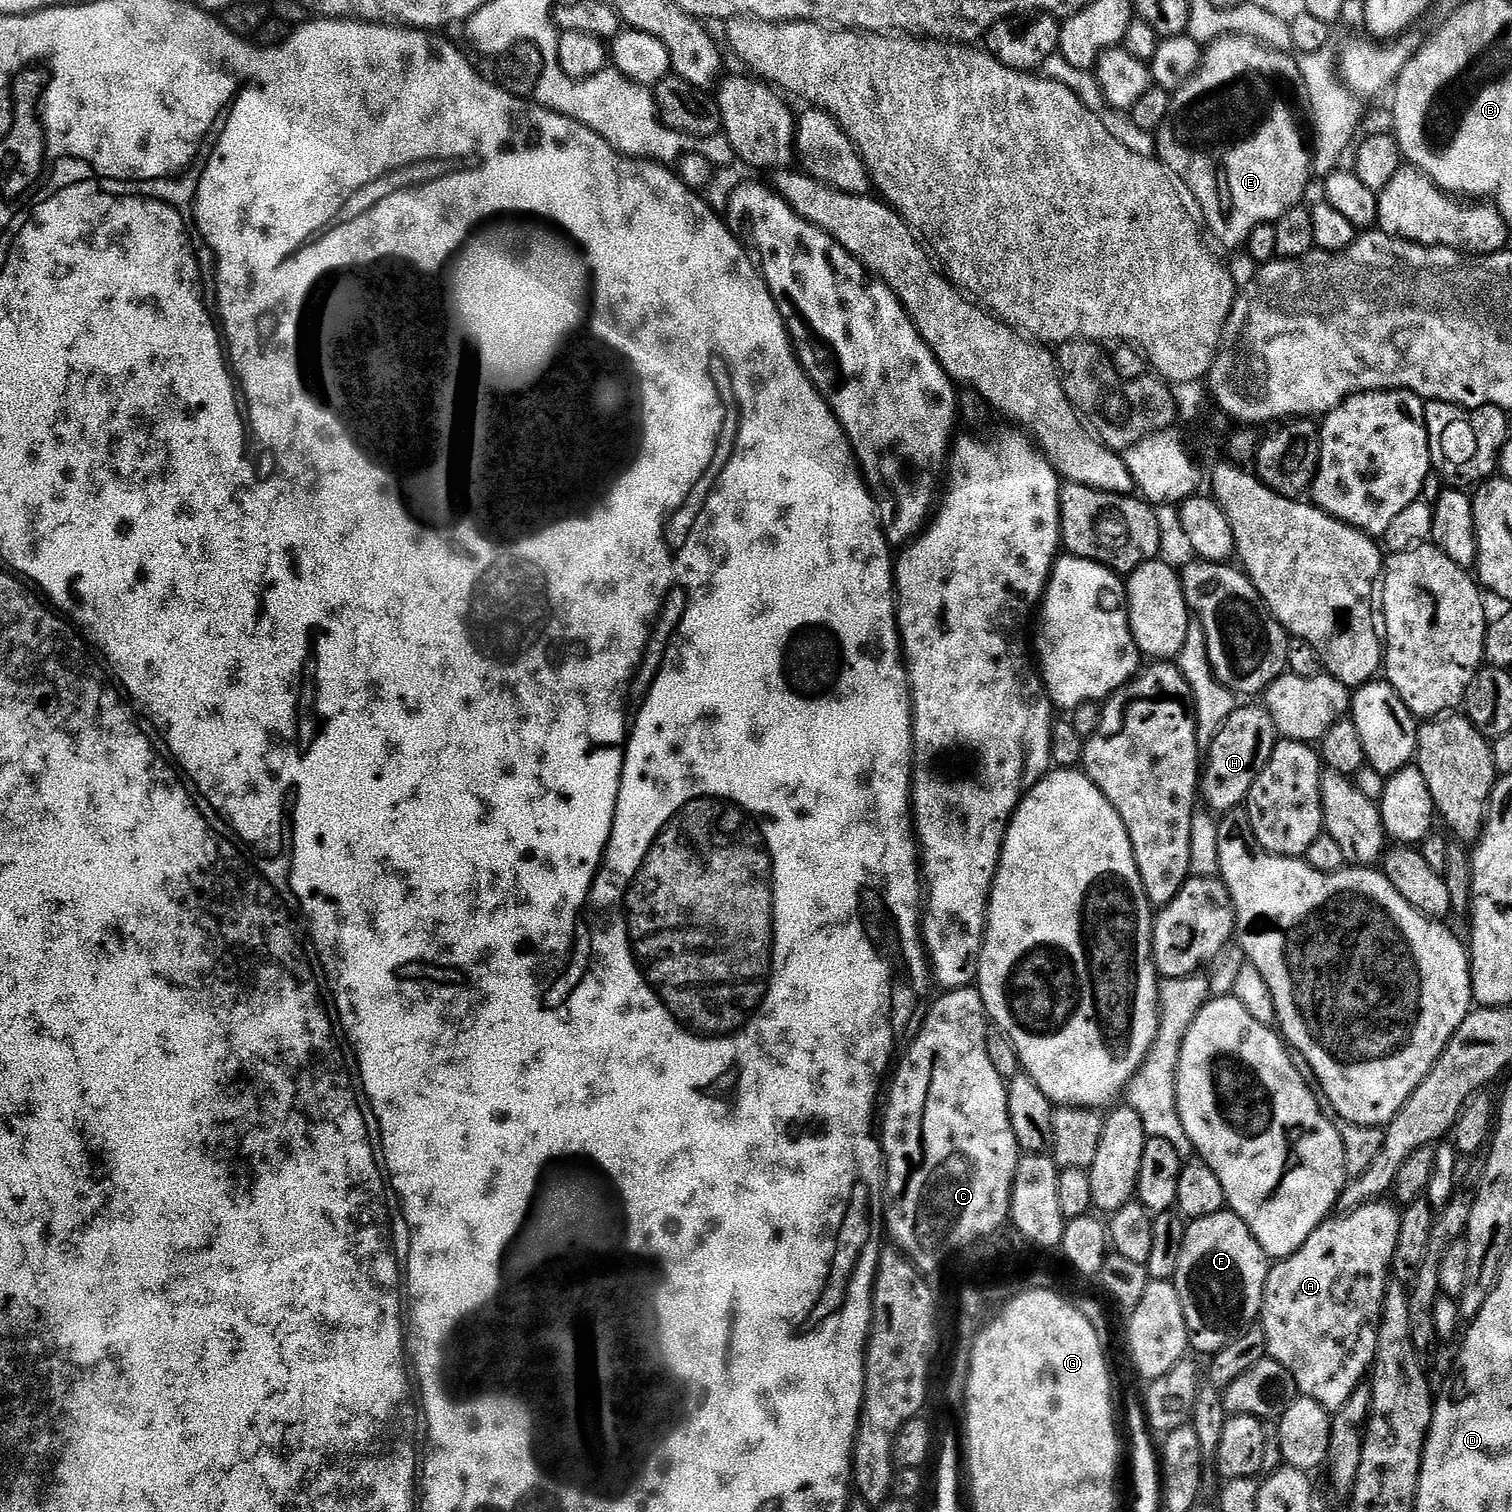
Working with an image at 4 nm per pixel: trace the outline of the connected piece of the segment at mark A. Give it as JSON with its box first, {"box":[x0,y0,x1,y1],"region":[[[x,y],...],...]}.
{"box":[1259,1202,1401,1414],"region":[[[1369,1202],[1353,1212],[1333,1215],[1317,1226],[1314,1234],[1292,1256],[1275,1261],[1269,1267],[1259,1323],[1264,1330],[1264,1347],[1274,1362],[1286,1366],[1300,1396],[1309,1396],[1329,1414],[1340,1412],[1355,1390],[1365,1383],[1375,1362],[1380,1316],[1390,1273],[1401,1213],[1397,1205]]]}

